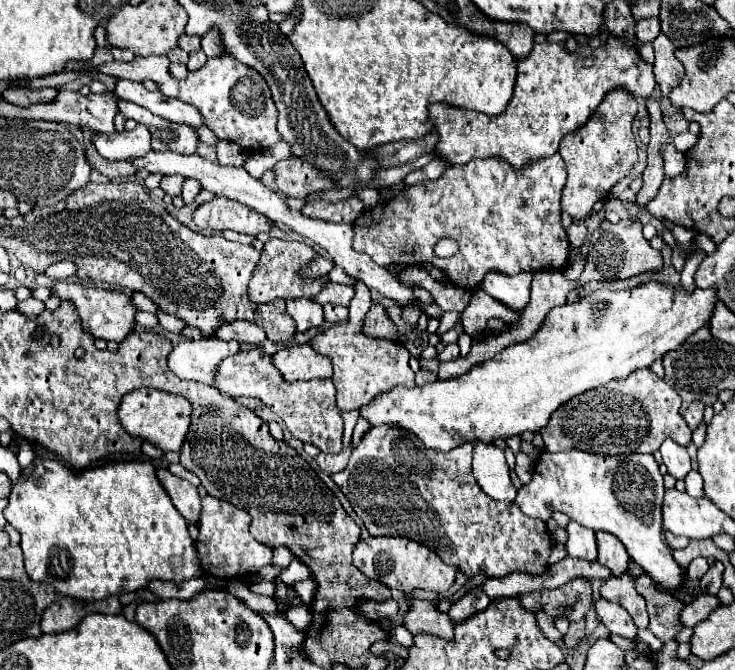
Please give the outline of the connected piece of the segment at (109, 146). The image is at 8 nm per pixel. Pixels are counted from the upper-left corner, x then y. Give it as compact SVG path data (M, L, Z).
M139 123L133 131L113 133L111 137L99 133L93 137L93 145L103 159L129 161L151 151L151 133L145 129L145 125Z

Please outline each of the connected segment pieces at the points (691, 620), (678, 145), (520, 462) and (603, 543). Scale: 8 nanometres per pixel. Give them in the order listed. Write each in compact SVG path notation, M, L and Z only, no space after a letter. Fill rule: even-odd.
M709 593L699 595L697 599L685 603L685 607L679 613L679 623L683 627L693 627L701 619L705 619L717 605L719 605L719 599L715 595L709 595Z
M685 131L685 133L679 133L679 135L673 139L673 145L675 145L675 149L677 149L679 153L687 155L687 153L695 147L697 139L699 139L697 135L693 135L691 131Z
M519 453L517 455L517 465L515 465L515 471L517 471L517 477L521 479L523 485L527 485L533 477L533 469L535 469L535 463L525 455L525 453Z
M597 533L597 547L599 547L597 561L605 565L613 577L619 577L627 571L629 553L627 549L623 549L617 537L611 537L611 533Z

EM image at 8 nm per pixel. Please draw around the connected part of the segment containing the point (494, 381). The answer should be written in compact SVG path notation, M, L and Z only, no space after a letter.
M647 283L631 291L595 291L585 299L555 307L531 339L505 347L493 359L473 365L465 375L445 381L437 379L435 383L423 387L397 385L385 393L379 393L359 411L371 427L393 425L405 429L415 433L417 439L425 443L425 447L437 451L451 451L473 441L491 445L497 439L509 439L525 431L539 431L547 425L551 413L563 405L563 401L569 401L587 389L627 377L627 373L635 369L649 367L667 351L677 349L677 345L685 343L689 335L707 325L707 317L711 317L715 299L717 297L713 289L695 289L695 293L685 293L683 289L675 291L673 287L659 283Z

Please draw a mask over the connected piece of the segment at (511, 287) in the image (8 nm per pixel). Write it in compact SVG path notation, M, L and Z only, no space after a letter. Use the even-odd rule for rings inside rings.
M489 273L485 277L485 293L509 307L511 311L521 311L529 303L531 273L519 273L515 277L503 277L499 273Z

